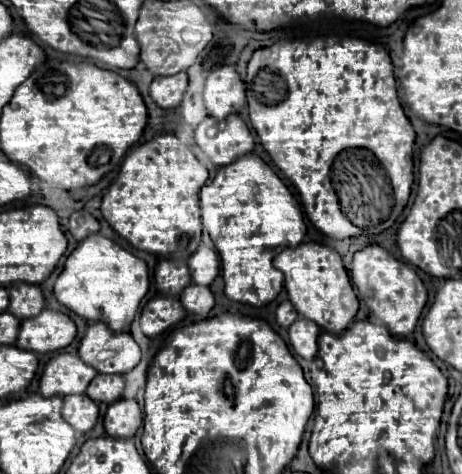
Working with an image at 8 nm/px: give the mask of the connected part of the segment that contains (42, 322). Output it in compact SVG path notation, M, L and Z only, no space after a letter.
M42 310L38 316L24 320L16 346L30 352L54 352L66 348L76 336L76 324L62 312Z

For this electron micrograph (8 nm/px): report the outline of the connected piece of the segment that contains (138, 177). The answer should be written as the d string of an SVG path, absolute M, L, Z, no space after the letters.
M162 134L134 146L126 154L118 178L102 198L100 212L136 250L188 260L200 244L202 222L198 194L206 180L208 170L198 162L190 148L174 134Z

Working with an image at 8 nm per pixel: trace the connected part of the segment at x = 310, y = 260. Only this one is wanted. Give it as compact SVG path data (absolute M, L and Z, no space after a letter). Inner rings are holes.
M316 242L298 244L296 248L282 250L274 258L274 266L282 270L288 298L302 318L316 322L322 330L330 334L340 334L348 328L348 324L354 320L358 312L358 298L352 290L342 258L334 248Z

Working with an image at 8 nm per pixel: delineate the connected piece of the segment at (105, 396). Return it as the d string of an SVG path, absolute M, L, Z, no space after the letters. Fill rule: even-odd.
M96 374L96 378L90 382L86 394L94 402L106 402L112 404L122 398L124 392L124 378L120 374Z

